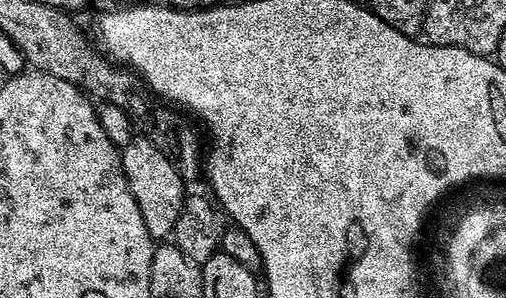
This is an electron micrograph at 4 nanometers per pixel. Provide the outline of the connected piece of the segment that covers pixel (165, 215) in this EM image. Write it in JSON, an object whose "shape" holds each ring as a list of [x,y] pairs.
{"shape":[[[143,134],[134,135],[133,140],[120,149],[120,153],[123,174],[139,206],[139,214],[143,214],[143,226],[147,226],[147,234],[157,242],[172,237],[175,222],[179,222],[179,210],[183,210],[187,195],[186,181],[182,180],[179,170],[175,170],[167,154],[163,154],[163,150],[159,150],[159,146],[155,146]]]}

